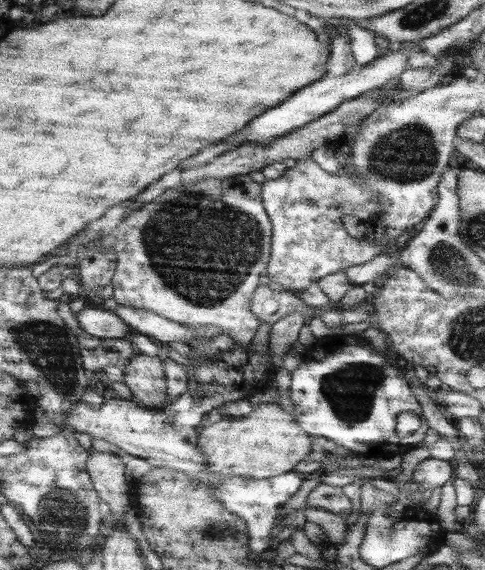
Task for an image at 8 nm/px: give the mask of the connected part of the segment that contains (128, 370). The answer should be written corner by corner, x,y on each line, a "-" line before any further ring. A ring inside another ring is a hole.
140,353
129,357
123,366
122,382
139,408
157,409
168,403
162,361
157,356

